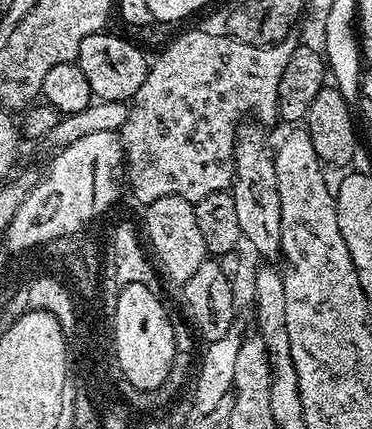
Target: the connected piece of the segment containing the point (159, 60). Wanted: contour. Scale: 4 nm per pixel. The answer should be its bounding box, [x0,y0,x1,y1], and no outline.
[118,30,293,208]

